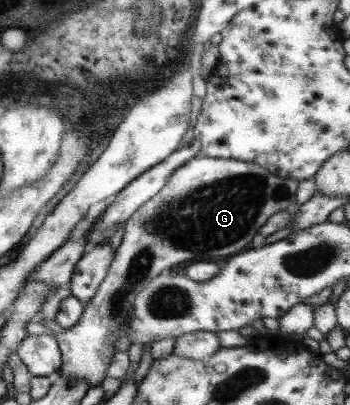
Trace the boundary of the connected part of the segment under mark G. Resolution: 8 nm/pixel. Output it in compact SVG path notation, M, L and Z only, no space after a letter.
M208 156L193 157L176 169L157 194L132 212L130 218L123 224L124 232L120 244L114 251L106 276L98 286L96 294L83 305L82 315L76 324L62 332L51 332L39 324L28 324L28 332L30 335L46 332L55 336L61 354L58 373L62 373L69 379L78 377L87 380L90 387L100 385L110 357L116 352L112 347L114 340L129 333L127 320L136 294L143 290L150 280L159 276L164 268L170 268L178 262L184 262L184 260L216 262L224 256L229 257L240 252L272 214L285 211L289 204L295 203L296 186L296 181L272 176L258 164L208 158Z

